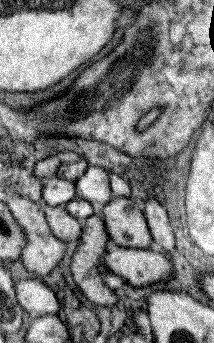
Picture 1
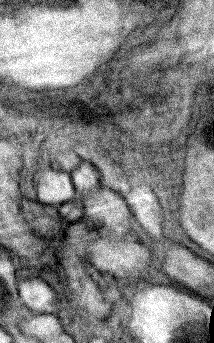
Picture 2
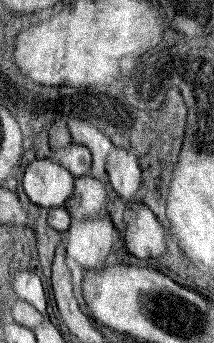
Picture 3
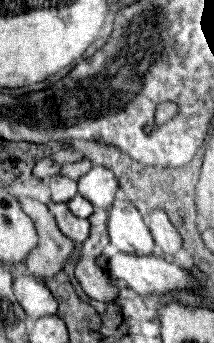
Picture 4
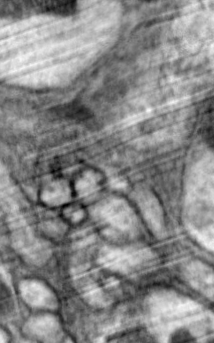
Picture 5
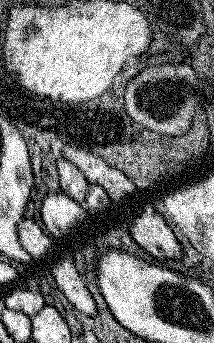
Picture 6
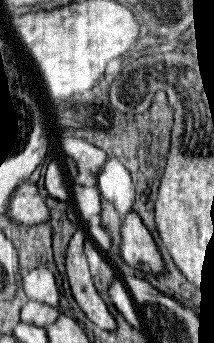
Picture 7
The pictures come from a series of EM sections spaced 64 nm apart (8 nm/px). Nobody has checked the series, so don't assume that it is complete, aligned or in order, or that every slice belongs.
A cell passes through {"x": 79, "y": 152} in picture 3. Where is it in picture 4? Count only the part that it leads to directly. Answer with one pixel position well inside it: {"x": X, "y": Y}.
{"x": 99, "y": 186}

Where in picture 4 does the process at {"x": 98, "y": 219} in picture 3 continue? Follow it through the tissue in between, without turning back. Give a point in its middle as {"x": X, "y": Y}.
{"x": 145, "y": 274}

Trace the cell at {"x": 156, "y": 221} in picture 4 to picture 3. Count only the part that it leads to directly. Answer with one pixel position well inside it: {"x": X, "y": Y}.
{"x": 122, "y": 168}

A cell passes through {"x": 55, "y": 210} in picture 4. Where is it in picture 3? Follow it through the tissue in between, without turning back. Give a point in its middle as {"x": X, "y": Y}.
{"x": 1, "y": 204}

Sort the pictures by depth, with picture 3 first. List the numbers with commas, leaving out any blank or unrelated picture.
3, 7, 6, 2, 5, 1, 4

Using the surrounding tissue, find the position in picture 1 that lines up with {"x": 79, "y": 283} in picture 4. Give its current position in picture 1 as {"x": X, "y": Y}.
{"x": 83, "y": 284}

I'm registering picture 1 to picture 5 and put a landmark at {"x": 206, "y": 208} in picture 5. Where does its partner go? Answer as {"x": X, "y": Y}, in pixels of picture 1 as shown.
{"x": 206, "y": 212}

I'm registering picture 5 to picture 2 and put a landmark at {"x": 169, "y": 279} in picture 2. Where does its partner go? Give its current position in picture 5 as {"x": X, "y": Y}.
{"x": 171, "y": 279}

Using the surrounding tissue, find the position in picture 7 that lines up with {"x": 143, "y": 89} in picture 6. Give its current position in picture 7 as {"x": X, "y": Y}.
{"x": 123, "y": 81}

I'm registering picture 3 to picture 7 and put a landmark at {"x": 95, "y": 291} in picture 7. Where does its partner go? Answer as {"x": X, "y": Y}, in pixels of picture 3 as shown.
{"x": 78, "y": 304}

